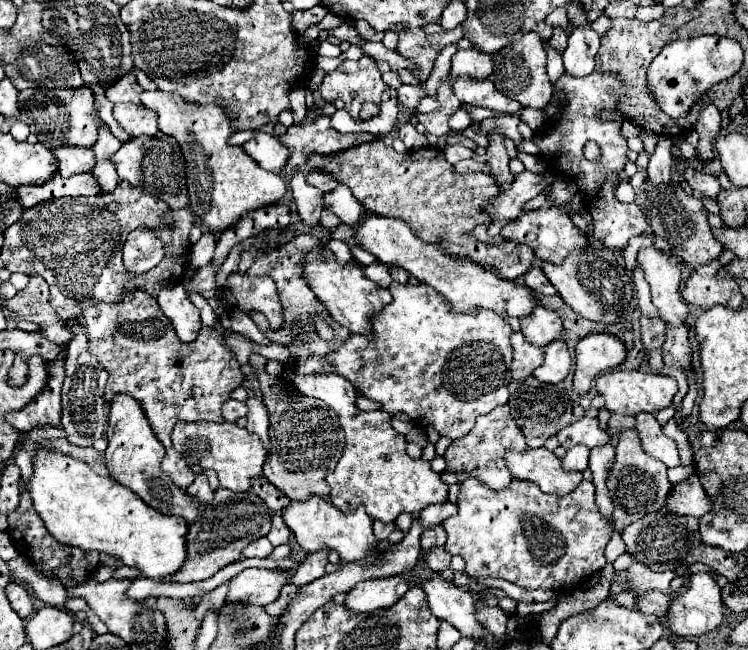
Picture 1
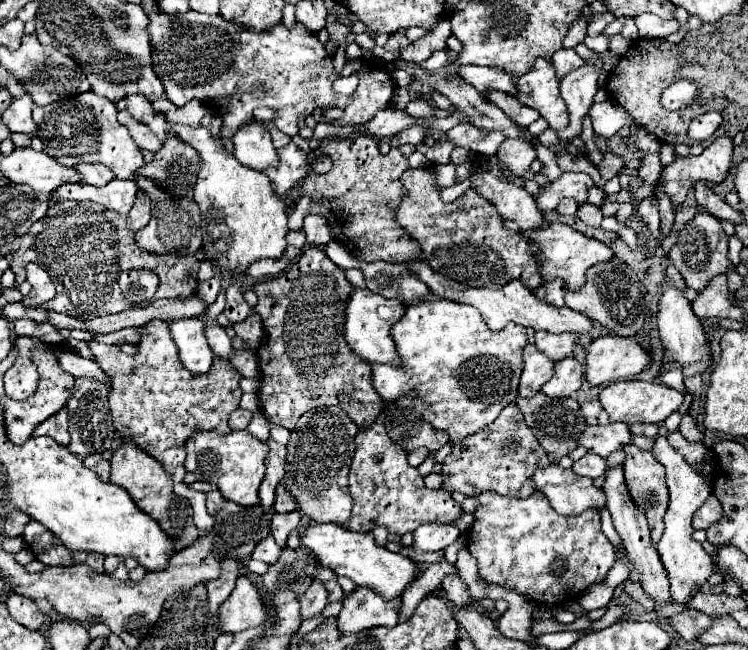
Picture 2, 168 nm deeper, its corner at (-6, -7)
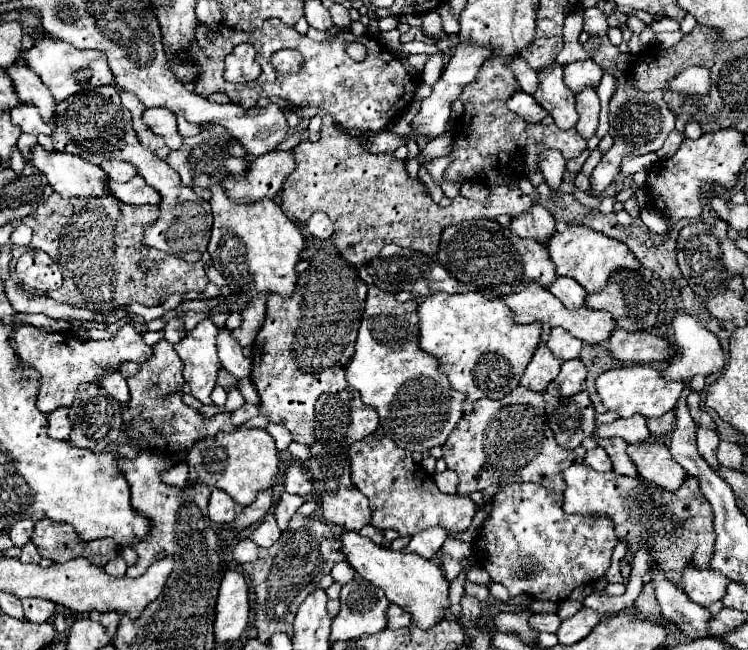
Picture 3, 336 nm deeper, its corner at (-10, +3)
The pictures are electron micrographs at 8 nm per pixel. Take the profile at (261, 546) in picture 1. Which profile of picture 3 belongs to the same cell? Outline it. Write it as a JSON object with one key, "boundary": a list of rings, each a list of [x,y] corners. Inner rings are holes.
{"boundary":[[[268,513],[268,515],[262,519],[260,527],[250,535],[250,539],[252,539],[258,547],[272,547],[272,545],[280,539],[280,533],[282,533],[282,531],[278,529],[274,515]]]}

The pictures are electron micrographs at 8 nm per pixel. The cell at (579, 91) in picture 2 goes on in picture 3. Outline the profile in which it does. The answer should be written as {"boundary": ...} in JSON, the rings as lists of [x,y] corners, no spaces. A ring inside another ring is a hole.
{"boundary":[[[584,89],[580,95],[576,95],[576,109],[580,115],[576,131],[584,139],[594,137],[598,127],[598,113],[600,113],[600,101],[596,95],[596,89]]]}

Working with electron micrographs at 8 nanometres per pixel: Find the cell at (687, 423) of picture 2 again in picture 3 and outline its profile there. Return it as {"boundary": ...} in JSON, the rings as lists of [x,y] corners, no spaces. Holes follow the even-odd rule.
{"boundary":[[[698,427],[696,437],[698,437],[698,451],[700,451],[700,455],[708,461],[708,465],[710,465],[712,469],[718,469],[718,467],[720,467],[720,463],[718,463],[718,459],[716,459],[716,449],[718,449],[718,443],[720,443],[718,433],[708,431],[708,429],[704,429],[704,427]]]}

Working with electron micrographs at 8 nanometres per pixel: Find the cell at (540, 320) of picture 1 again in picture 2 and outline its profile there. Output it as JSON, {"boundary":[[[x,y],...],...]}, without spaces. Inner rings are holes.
{"boundary":[[[536,331],[536,347],[540,351],[544,351],[544,355],[548,355],[552,361],[560,361],[568,355],[572,355],[574,343],[578,341],[578,335],[572,333],[546,333],[546,331]]]}

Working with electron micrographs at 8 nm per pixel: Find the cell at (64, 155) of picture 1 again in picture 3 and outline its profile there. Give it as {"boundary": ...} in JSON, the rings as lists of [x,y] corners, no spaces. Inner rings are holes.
{"boundary":[[[116,159],[114,161],[104,161],[100,167],[108,173],[108,177],[112,181],[120,181],[120,183],[124,183],[124,181],[128,181],[128,179],[132,179],[132,177],[138,175],[134,165],[128,165],[128,163],[116,161]]]}

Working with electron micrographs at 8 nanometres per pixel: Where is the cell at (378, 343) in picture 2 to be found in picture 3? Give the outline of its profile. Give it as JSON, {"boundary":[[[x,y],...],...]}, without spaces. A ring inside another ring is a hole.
{"boundary":[[[370,285],[368,299],[366,299],[366,311],[362,315],[362,323],[360,323],[360,331],[356,339],[356,353],[346,369],[346,379],[350,387],[354,387],[360,393],[362,401],[376,409],[380,417],[380,427],[396,443],[396,447],[424,453],[436,445],[442,447],[446,439],[450,437],[450,433],[456,429],[458,421],[464,415],[464,395],[456,393],[452,385],[448,385],[448,377],[440,373],[440,363],[436,363],[432,355],[420,349],[418,345],[420,317],[416,317],[416,305],[418,305],[416,299],[398,303],[394,293],[386,293]]]}

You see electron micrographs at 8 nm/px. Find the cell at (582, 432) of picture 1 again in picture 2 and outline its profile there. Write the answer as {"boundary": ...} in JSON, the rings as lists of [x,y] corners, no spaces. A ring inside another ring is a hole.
{"boundary":[[[608,423],[608,425],[588,425],[578,445],[586,447],[590,453],[608,457],[612,451],[622,449],[630,443],[630,431],[624,423]]]}

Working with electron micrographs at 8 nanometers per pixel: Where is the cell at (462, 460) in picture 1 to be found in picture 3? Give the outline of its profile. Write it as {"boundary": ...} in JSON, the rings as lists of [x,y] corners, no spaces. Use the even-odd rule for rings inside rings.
{"boundary":[[[518,385],[502,399],[480,399],[472,413],[466,413],[456,431],[444,443],[444,461],[448,469],[460,477],[458,493],[470,495],[484,491],[494,483],[516,483],[532,481],[548,491],[564,493],[562,471],[574,463],[574,453],[562,449],[552,429],[546,423],[546,401],[542,393],[534,393]]]}

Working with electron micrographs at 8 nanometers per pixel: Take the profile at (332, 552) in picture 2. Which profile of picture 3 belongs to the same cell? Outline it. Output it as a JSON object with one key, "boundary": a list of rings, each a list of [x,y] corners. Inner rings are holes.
{"boundary":[[[354,531],[342,533],[340,541],[342,541],[342,553],[346,555],[354,571],[362,579],[380,587],[392,603],[404,607],[404,611],[410,613],[414,625],[418,625],[420,629],[430,629],[436,623],[440,623],[440,619],[446,617],[446,613],[450,611],[450,595],[448,595],[450,583],[446,581],[444,571],[438,563],[432,563],[430,559],[418,557],[414,553],[392,551],[388,547],[374,545],[370,539]]]}

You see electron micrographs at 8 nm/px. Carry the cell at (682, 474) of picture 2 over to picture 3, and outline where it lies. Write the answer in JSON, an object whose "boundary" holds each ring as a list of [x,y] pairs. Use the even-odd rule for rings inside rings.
{"boundary":[[[688,565],[684,571],[684,591],[690,601],[702,607],[710,607],[714,601],[720,601],[726,593],[728,583],[730,581],[714,569],[702,571],[696,567],[692,569],[692,565]]]}

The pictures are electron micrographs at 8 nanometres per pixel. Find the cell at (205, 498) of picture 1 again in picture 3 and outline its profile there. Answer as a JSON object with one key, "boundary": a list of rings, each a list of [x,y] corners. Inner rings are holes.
{"boundary":[[[214,489],[212,497],[210,497],[210,503],[208,503],[208,517],[216,525],[228,523],[236,517],[236,503],[232,501],[232,497],[228,493],[224,493],[220,489]]]}

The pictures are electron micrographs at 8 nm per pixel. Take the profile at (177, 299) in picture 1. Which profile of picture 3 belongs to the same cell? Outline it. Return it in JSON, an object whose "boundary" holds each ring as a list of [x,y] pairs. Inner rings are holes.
{"boundary":[[[204,319],[192,333],[188,333],[186,339],[174,345],[184,363],[182,375],[190,385],[192,395],[204,405],[212,405],[210,393],[216,387],[218,369],[222,367],[216,353],[216,333],[218,327],[210,319]]]}

